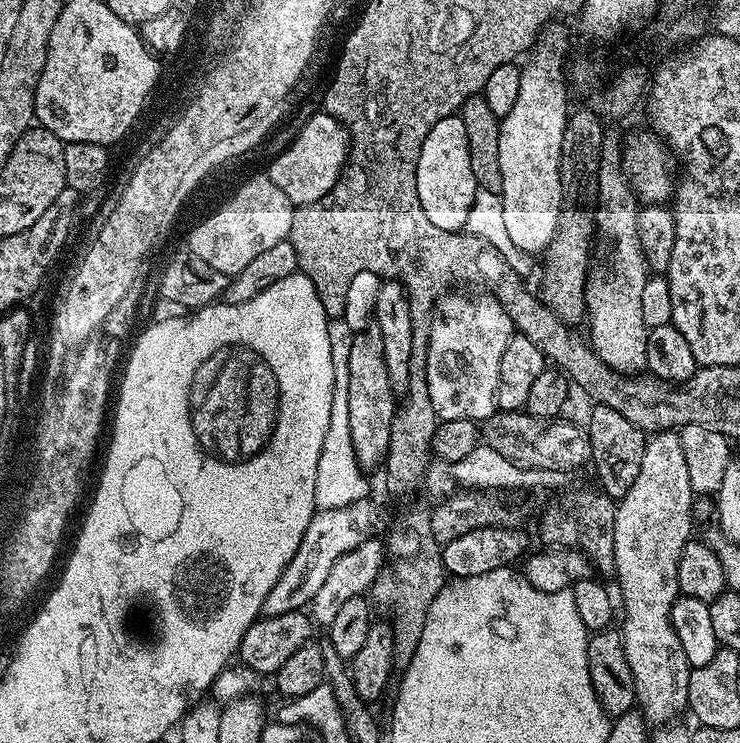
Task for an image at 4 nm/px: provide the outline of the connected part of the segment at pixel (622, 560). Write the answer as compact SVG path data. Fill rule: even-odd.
M679 431L649 435L642 454L642 470L638 470L634 486L616 505L614 562L615 575L620 576L626 662L630 662L634 674L639 711L652 726L675 721L679 717L676 715L688 706L692 668L678 643L678 634L674 634L672 607L680 595L678 562L684 545L694 536L692 516L694 493Z

